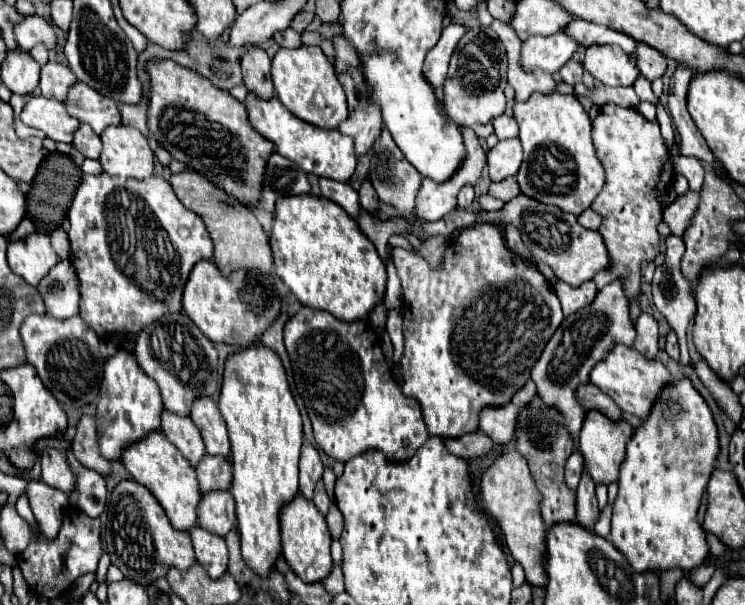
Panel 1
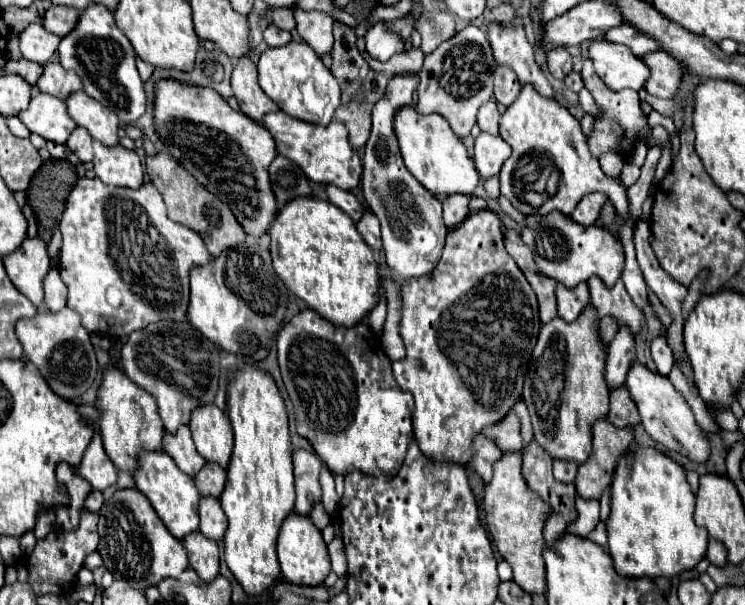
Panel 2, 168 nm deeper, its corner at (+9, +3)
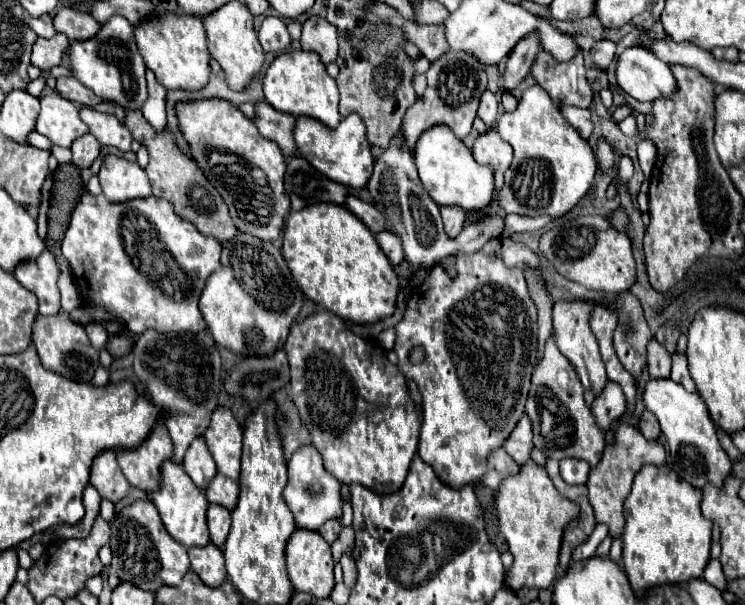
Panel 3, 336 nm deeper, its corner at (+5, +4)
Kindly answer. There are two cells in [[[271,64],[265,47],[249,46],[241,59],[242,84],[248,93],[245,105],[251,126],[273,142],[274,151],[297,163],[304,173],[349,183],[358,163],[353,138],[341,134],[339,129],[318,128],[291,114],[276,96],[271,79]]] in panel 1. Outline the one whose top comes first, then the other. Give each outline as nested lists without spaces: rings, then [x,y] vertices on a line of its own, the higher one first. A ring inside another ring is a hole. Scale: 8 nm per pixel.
[[[249,46],[241,59],[242,84],[247,93],[261,100],[269,100],[276,95],[271,79],[272,60],[265,47]]]
[[[251,94],[246,96],[248,120],[263,136],[273,142],[274,151],[297,163],[304,173],[318,177],[332,178],[338,182],[349,183],[357,168],[358,156],[355,154],[354,140],[351,136],[341,134],[339,129],[324,129],[304,122],[291,114],[275,95],[269,100],[255,98]]]

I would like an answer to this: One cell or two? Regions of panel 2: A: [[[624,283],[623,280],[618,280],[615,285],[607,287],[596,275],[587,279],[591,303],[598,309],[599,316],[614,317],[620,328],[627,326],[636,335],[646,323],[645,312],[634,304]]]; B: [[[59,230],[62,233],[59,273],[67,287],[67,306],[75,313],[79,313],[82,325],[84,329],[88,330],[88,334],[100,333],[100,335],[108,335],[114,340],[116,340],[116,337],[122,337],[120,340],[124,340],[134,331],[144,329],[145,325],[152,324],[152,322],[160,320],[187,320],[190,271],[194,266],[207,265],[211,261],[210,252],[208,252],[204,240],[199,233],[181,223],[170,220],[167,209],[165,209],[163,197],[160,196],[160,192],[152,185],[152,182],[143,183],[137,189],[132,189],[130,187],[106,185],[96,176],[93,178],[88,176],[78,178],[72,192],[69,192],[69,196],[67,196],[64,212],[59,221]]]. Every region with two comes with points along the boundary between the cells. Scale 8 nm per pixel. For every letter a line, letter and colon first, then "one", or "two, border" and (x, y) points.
A: one
B: one

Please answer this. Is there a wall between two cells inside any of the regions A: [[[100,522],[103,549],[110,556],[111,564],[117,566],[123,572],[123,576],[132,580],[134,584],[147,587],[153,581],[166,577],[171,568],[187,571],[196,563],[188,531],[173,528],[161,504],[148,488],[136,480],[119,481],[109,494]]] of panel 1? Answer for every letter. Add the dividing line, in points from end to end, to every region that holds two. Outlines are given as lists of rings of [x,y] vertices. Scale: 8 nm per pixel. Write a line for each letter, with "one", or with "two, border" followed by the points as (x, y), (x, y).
A: one

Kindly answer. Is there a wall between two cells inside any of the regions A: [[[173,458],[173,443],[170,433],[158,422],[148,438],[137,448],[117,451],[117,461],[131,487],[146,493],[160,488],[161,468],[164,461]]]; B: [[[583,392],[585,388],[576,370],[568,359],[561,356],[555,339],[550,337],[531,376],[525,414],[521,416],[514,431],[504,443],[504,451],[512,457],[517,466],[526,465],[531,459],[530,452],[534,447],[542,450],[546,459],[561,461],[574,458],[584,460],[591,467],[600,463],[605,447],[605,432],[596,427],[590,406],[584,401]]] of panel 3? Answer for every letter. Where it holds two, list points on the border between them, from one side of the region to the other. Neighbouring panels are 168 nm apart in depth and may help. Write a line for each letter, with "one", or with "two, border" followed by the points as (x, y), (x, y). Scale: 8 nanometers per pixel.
A: one
B: two, border (526, 412), (531, 421), (534, 446)

